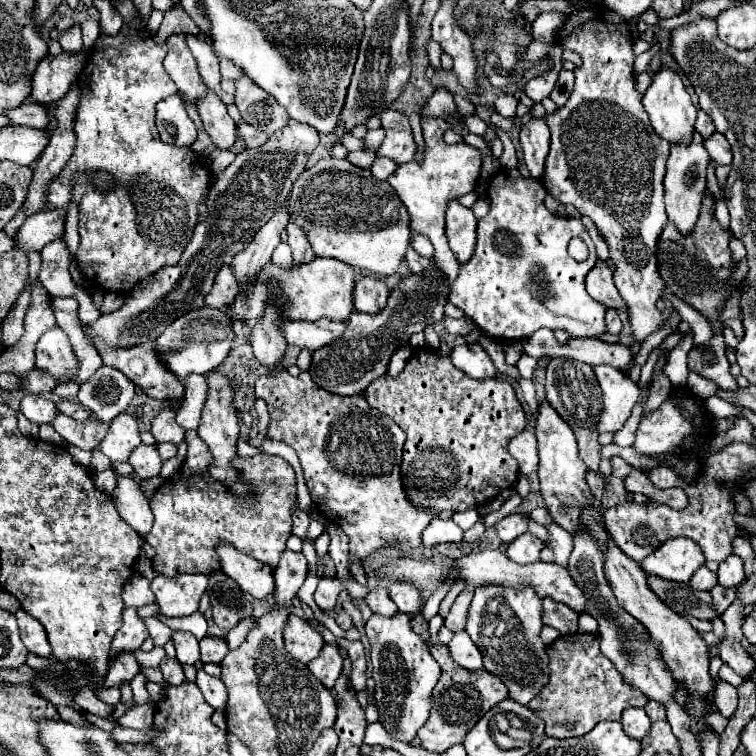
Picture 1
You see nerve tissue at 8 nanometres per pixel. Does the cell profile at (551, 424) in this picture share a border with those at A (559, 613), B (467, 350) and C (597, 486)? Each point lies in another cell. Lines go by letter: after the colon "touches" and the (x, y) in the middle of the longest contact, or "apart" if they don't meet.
A: apart
B: apart
C: touches (588, 488)

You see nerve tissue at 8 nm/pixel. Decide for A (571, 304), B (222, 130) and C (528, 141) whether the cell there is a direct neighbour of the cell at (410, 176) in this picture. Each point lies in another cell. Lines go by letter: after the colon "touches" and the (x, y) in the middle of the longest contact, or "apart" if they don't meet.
A: touches (457, 275)
B: apart
C: apart

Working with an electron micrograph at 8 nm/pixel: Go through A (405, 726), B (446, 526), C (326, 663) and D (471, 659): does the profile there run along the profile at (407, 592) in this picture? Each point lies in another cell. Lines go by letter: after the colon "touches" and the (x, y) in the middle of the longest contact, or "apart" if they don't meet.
A: touches (405, 613)
B: apart
C: apart
D: apart

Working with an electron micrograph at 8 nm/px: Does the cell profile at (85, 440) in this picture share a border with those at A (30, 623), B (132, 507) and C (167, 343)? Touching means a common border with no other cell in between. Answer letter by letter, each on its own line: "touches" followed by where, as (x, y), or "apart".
A: apart
B: apart
C: apart

